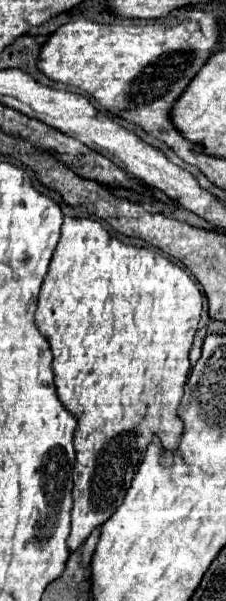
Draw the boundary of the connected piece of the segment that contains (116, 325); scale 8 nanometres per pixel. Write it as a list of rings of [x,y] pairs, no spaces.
[[[65,218],[63,228],[61,228],[61,238],[57,244],[57,250],[53,254],[49,272],[45,276],[45,282],[41,286],[39,294],[39,306],[35,312],[35,324],[39,332],[49,340],[51,352],[53,352],[53,372],[55,372],[55,386],[57,386],[57,396],[61,404],[77,418],[77,428],[75,428],[75,452],[77,452],[77,462],[73,466],[73,510],[71,510],[71,534],[67,538],[67,548],[69,552],[75,552],[81,548],[81,544],[89,538],[89,534],[105,524],[107,518],[113,516],[113,512],[119,508],[123,502],[125,492],[131,486],[131,474],[137,470],[137,464],[143,460],[147,446],[159,438],[161,446],[169,452],[173,452],[179,444],[181,432],[183,432],[183,422],[177,418],[177,406],[183,396],[183,386],[187,382],[191,364],[189,364],[189,350],[193,344],[193,336],[197,332],[199,316],[201,316],[201,304],[203,296],[193,282],[193,278],[183,270],[177,268],[173,262],[169,262],[161,254],[153,254],[145,248],[135,248],[119,242],[115,236],[111,236],[101,222],[95,220],[81,220],[81,218]]]

